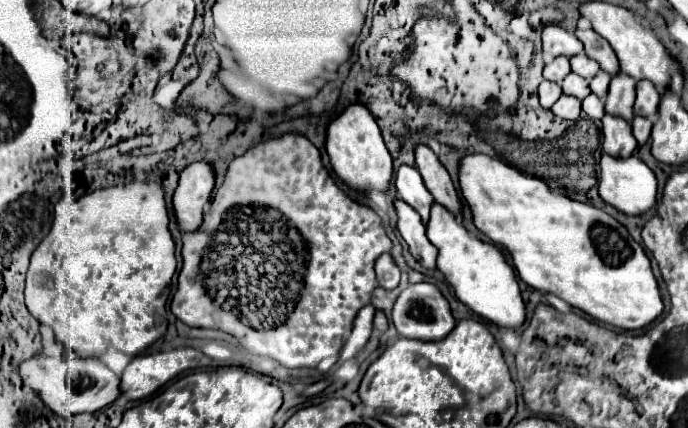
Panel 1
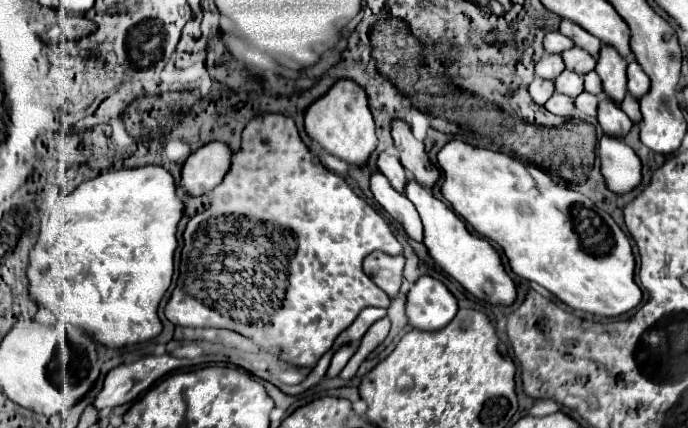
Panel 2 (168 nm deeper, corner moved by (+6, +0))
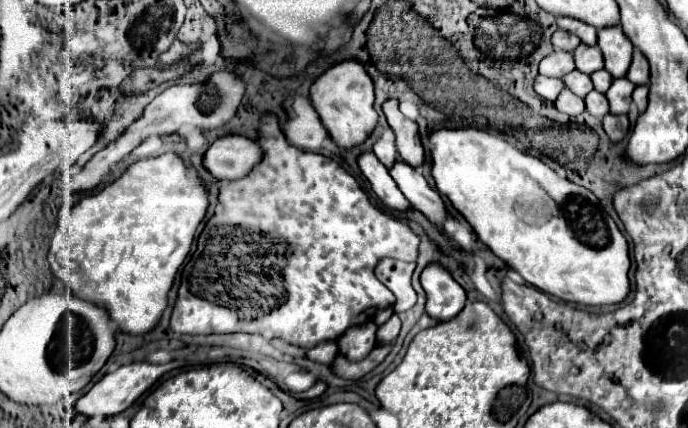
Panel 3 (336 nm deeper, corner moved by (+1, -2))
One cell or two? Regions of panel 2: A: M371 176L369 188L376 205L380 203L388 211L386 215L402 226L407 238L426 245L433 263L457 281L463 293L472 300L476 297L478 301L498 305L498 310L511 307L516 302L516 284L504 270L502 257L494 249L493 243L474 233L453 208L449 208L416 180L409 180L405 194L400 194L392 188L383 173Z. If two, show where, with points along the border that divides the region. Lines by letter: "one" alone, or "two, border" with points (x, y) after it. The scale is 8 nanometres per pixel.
A: two, border (405, 194), (413, 204), (421, 220), (423, 242)

